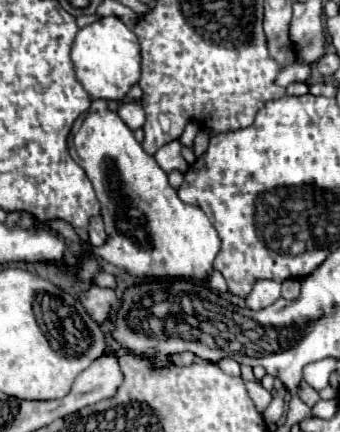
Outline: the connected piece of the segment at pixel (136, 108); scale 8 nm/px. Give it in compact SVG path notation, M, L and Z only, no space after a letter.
M133 101L133 103L123 103L121 107L119 107L119 117L127 123L127 127L129 129L141 129L143 127L143 123L145 123L145 111L143 111L143 107L137 103L137 101Z

